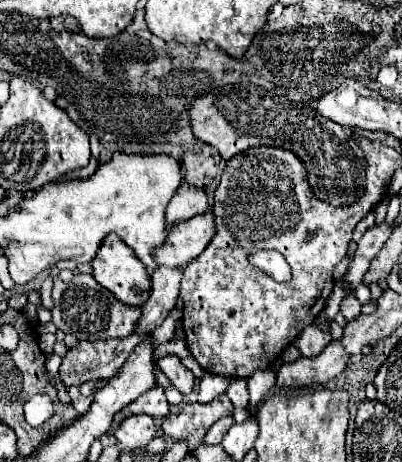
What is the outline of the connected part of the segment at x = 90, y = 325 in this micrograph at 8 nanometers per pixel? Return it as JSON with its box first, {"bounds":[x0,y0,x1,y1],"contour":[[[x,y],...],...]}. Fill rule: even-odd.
{"bounds":[53,272,141,340],"contour":[[[75,272],[71,282],[53,278],[53,322],[61,332],[75,334],[79,340],[105,340],[129,336],[141,316],[141,306],[121,304],[109,290],[99,286],[91,274]]]}

